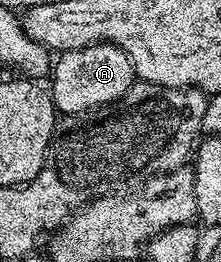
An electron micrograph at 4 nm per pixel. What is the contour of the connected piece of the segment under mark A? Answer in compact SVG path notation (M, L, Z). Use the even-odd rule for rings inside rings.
M93 43L90 47L63 51L51 67L53 106L62 116L81 115L114 103L135 82L133 66L114 43Z

